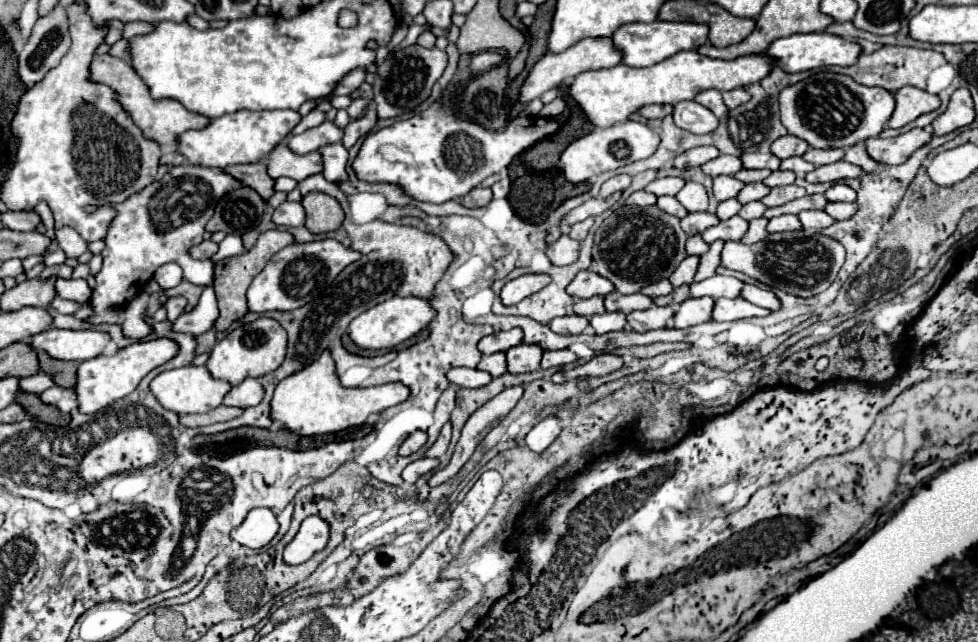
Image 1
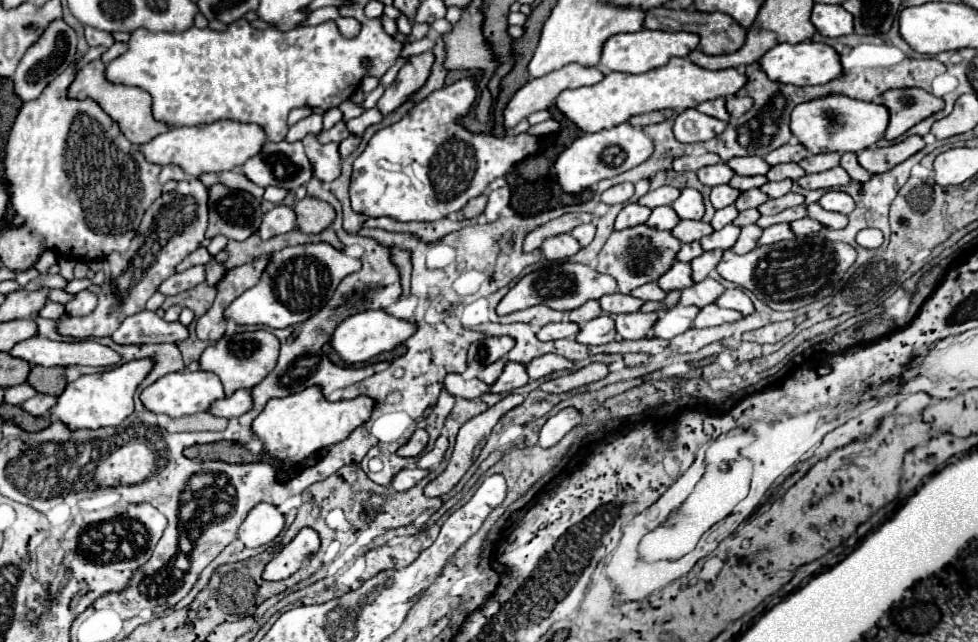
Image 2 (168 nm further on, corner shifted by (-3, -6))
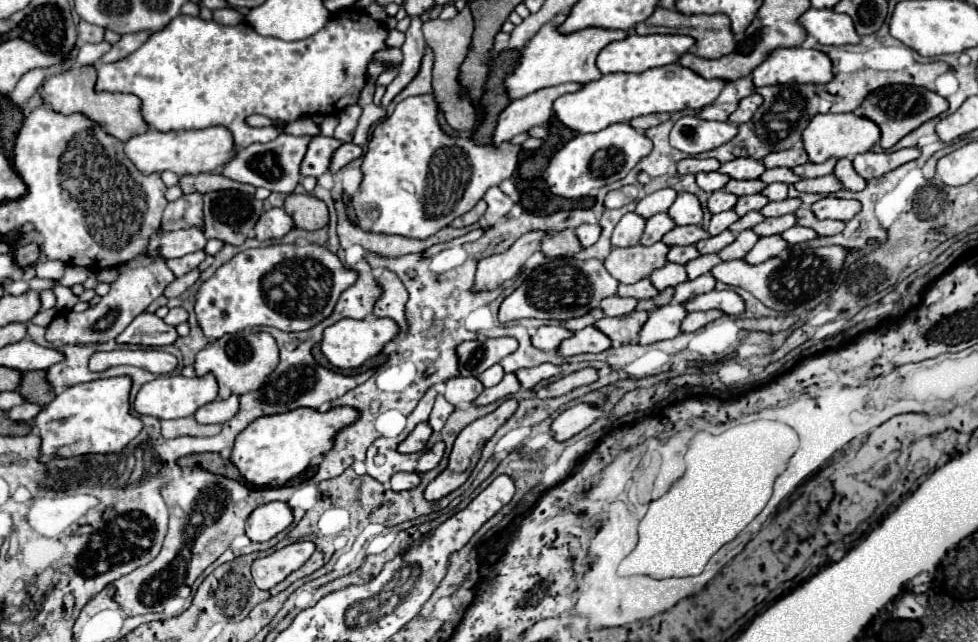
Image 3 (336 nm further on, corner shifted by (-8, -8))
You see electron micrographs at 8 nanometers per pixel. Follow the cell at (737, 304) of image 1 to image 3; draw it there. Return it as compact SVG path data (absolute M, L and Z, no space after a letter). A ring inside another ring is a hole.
M694 311L694 313L688 313L688 317L682 321L682 331L684 333L694 333L698 329L702 329L704 325L708 325L710 321L718 319L718 317L724 317L726 313L722 311Z

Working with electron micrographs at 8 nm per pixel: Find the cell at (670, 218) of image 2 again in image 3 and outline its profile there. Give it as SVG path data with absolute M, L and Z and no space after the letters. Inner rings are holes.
M656 213L654 217L648 219L640 243L642 243L642 245L654 245L654 243L658 243L668 231L672 231L674 227L676 227L676 223L672 221L672 217L670 217L668 213Z

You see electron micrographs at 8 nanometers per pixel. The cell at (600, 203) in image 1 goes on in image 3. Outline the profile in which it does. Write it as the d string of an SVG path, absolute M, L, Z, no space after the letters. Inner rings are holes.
M530 231L526 235L522 235L506 253L500 255L490 255L478 261L478 271L476 271L476 283L474 283L474 291L480 289L494 289L500 283L514 279L526 259L540 249L540 243L544 237L548 237L548 231Z

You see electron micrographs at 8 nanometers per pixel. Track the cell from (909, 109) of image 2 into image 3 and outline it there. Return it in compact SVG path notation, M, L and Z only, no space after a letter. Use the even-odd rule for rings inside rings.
M890 85L890 87L882 87L882 89L874 91L874 93L870 93L864 99L864 103L862 103L862 115L872 119L872 121L876 121L876 125L882 131L880 145L884 149L890 149L904 135L908 135L910 131L918 129L928 119L938 117L946 109L948 109L948 101L944 97L940 97L938 93L932 93L928 89L922 89L922 87L914 87L914 85Z

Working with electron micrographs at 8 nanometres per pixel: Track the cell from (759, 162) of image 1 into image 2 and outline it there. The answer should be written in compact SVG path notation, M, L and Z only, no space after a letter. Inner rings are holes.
M735 157L735 159L729 159L727 165L737 175L765 175L769 171L769 167L771 167L761 157Z

